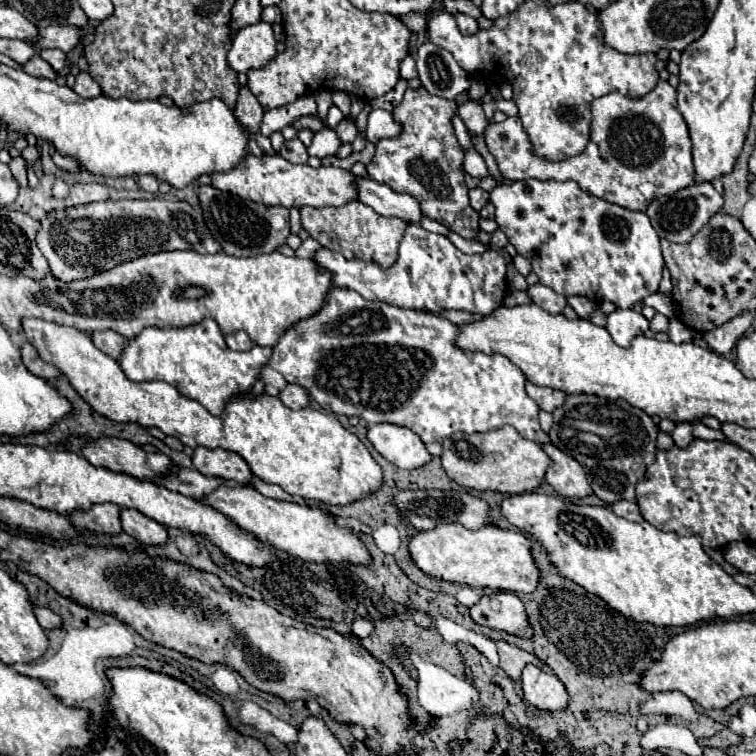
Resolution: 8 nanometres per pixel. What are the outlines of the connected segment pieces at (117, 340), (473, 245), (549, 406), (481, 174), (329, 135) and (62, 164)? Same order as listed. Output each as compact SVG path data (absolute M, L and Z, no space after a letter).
M105 330L105 332L93 332L93 344L101 352L105 352L107 356L111 356L111 358L117 360L121 356L127 340L121 334L113 332L113 330Z
M449 234L449 240L461 250L461 252L465 252L465 254L481 254L481 252L485 252L487 250L487 246L485 244L481 244L479 240L465 240L465 238L461 238L459 234Z
M527 382L527 394L531 394L531 398L535 398L537 406L547 412L553 412L555 408L563 406L565 396L567 396L563 390L549 388L549 386L537 386L531 382Z
M475 148L465 150L465 160L463 160L463 170L475 178L487 178L489 170L485 166L485 160L481 158L481 154Z
M323 128L321 132L315 132L313 136L313 144L307 148L309 156L317 156L317 158L325 158L325 156L333 156L339 150L339 138L335 134L335 130L331 128Z
M55 154L53 156L53 162L55 162L55 166L59 168L59 170L65 170L65 172L69 172L69 174L75 174L79 168L77 168L77 162L73 160L73 158L63 158L63 156L59 156L59 154Z

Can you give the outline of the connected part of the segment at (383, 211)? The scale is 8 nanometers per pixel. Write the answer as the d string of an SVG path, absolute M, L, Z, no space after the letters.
M359 178L359 200L381 216L395 216L405 222L421 222L423 218L419 202L411 194L395 192L391 186L371 178Z

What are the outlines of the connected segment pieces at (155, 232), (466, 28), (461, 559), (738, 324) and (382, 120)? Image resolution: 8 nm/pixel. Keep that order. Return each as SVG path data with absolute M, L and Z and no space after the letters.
M161 198L117 202L105 200L51 212L41 222L37 246L47 258L51 274L63 282L95 276L143 254L189 248L199 254L219 252L219 244L211 238L199 208L191 208L181 200L171 202Z
M457 14L455 18L457 18L459 30L461 30L463 34L475 34L475 32L479 30L479 26L477 26L477 20L475 20L475 18L471 18L471 16L467 14Z
M443 524L443 526L437 526L435 530L415 534L409 542L411 556L425 574L429 574L433 578L443 578L449 582L467 584L473 588L491 588L491 590L509 590L509 592L535 592L539 578L541 578L541 570L533 562L531 548L533 548L533 544L525 534L501 530L497 526L483 526L479 530L467 530L463 526Z
M745 310L739 316L725 322L723 326L719 326L711 332L705 332L703 340L717 354L727 354L737 344L737 340L747 332L747 328L753 324L753 318L755 318L755 314L751 310Z
M375 108L369 114L369 122L367 122L367 140L369 142L379 142L383 138L397 138L401 134L403 126L393 118L391 110L381 110Z

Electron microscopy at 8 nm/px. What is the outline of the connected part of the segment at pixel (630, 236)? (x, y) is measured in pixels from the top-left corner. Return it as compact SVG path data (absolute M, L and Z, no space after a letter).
M529 178L523 182L501 184L493 188L489 200L495 204L495 222L499 224L499 230L509 238L515 250L531 262L539 282L553 288L557 294L565 298L585 296L593 302L609 300L617 308L633 308L633 304L657 292L663 272L663 256L659 236L655 234L655 228L645 212L633 212L595 198L571 180L541 182Z

